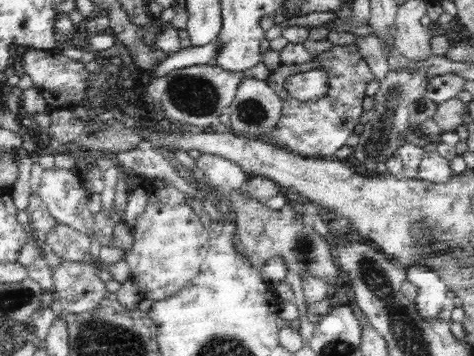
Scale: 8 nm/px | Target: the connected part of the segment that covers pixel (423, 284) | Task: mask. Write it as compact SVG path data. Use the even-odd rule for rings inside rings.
M422 267L406 268L406 279L418 287L418 296L414 303L419 317L425 323L437 323L446 300L447 286L435 275L435 272Z

